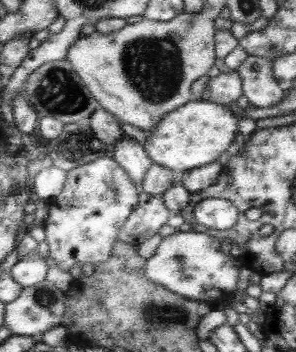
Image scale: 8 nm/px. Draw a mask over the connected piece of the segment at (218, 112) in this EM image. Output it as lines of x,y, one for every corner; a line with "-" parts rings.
195,100
168,113
151,133
147,133
143,146
155,164
164,165
182,174
219,161
219,157
235,141
237,131
239,116
229,109
229,105

